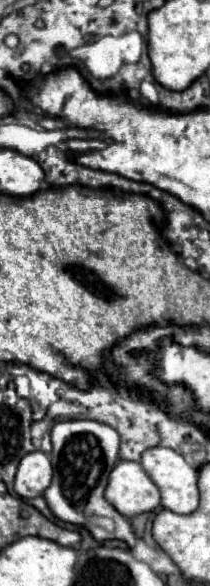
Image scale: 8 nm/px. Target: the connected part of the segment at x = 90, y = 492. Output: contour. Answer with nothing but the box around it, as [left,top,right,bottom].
[43,420,137,548]

